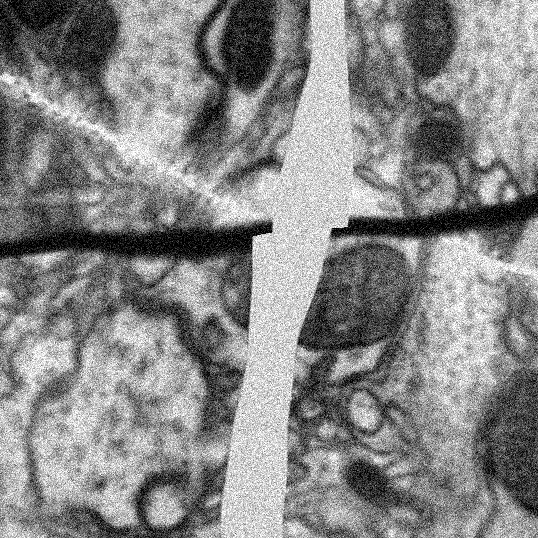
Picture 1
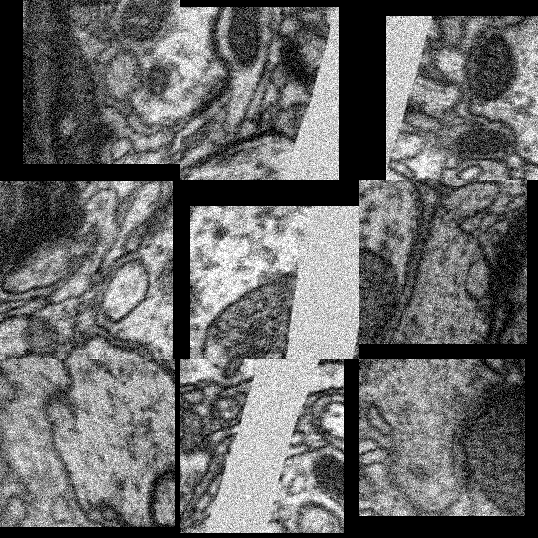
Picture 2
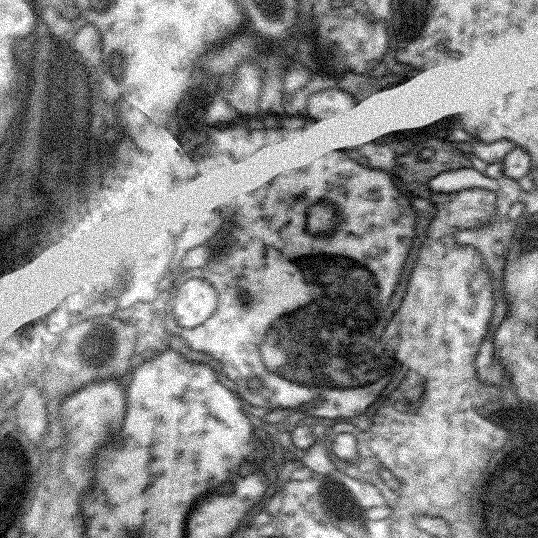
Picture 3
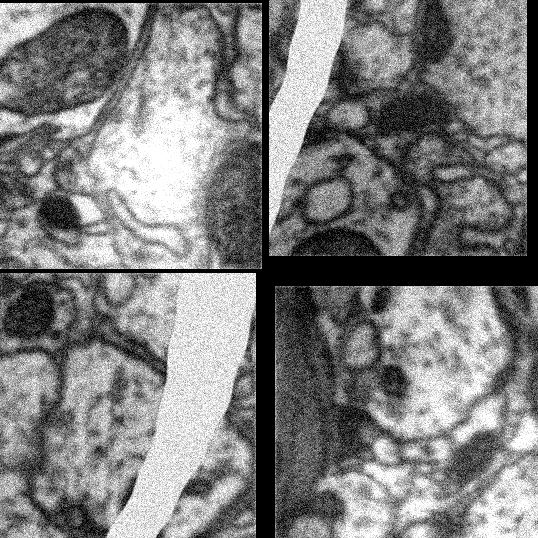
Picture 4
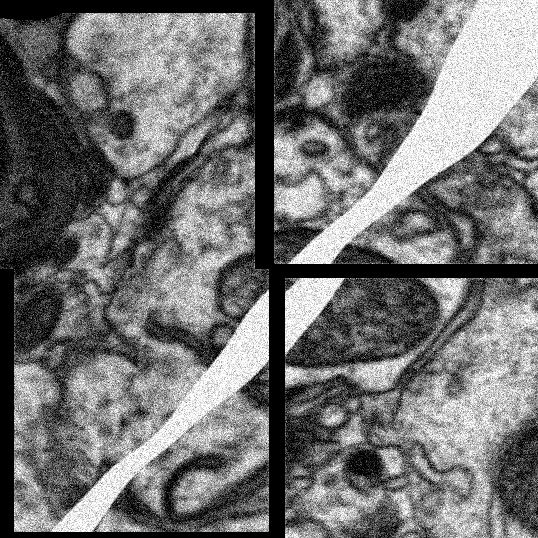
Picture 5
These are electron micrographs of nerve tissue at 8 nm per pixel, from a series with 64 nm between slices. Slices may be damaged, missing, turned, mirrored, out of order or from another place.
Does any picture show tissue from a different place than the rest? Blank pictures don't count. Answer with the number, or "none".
none

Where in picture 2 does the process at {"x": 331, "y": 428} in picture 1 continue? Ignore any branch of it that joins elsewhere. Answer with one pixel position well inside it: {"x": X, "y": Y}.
{"x": 131, "y": 415}

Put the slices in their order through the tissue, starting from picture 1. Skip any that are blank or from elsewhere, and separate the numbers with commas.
1, 2, 3, 4, 5

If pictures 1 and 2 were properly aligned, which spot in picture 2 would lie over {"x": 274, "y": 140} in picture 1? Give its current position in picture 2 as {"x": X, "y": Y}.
{"x": 273, "y": 114}

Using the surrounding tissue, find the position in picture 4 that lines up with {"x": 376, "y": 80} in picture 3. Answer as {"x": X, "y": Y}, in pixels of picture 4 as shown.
{"x": 399, "y": 94}

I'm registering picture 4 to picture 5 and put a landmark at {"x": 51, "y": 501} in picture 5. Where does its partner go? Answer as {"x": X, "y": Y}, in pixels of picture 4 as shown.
{"x": 38, "y": 518}

